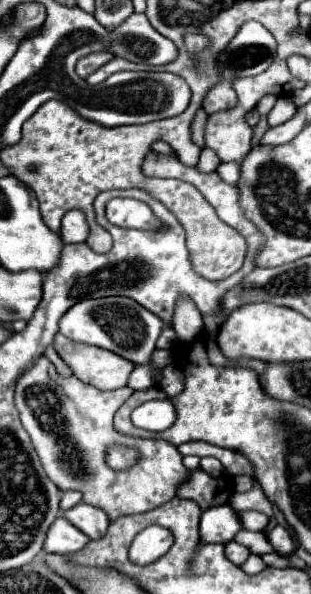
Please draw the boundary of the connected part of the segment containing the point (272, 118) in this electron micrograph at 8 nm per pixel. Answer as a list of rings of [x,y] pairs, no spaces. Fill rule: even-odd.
[[[279,96],[277,98],[277,104],[273,106],[273,110],[269,112],[269,126],[277,126],[277,124],[283,124],[287,122],[293,114],[295,114],[295,104],[291,102],[289,96]]]

